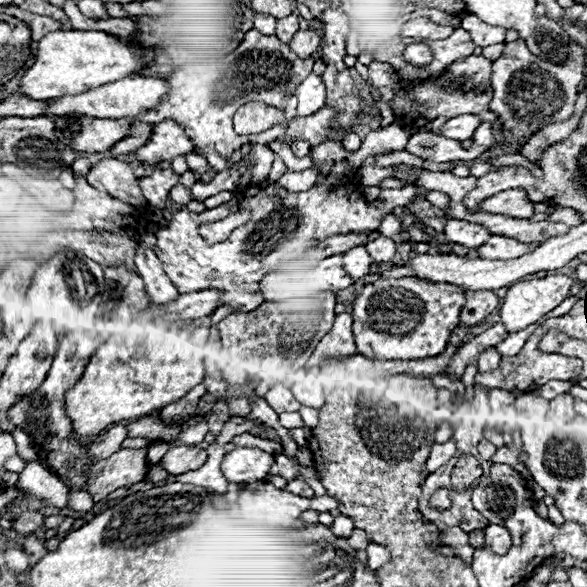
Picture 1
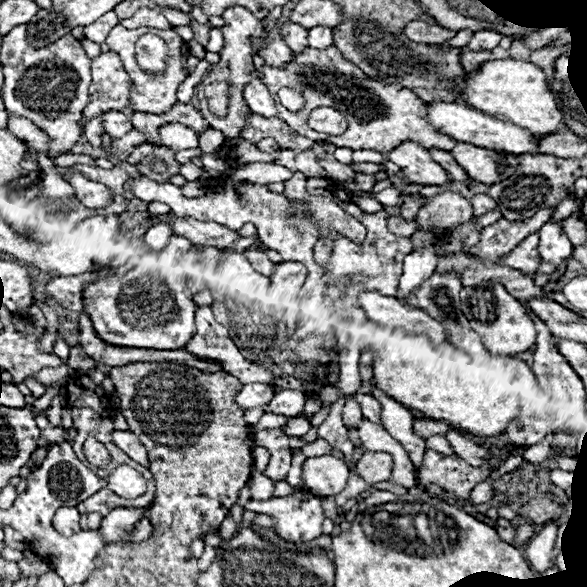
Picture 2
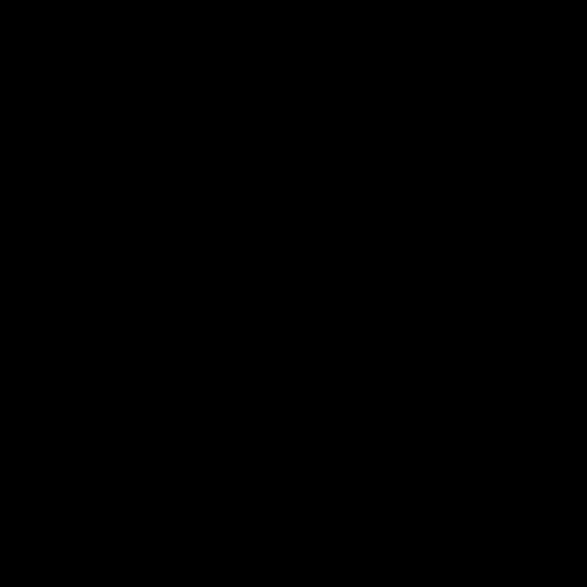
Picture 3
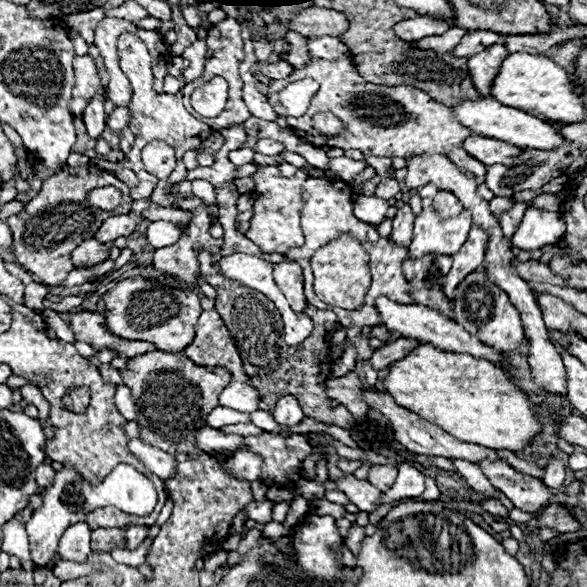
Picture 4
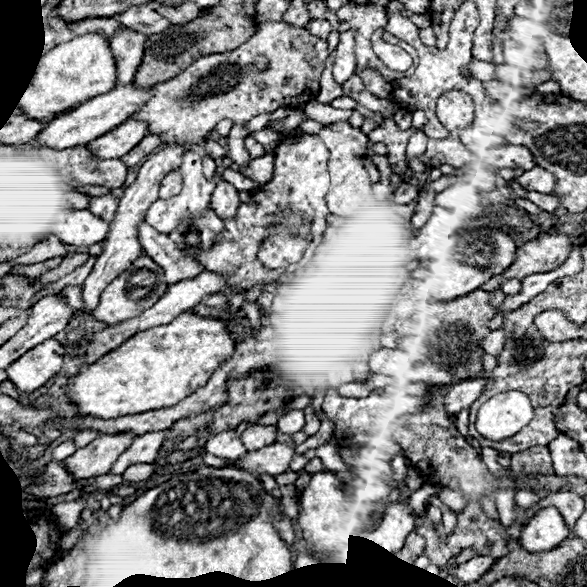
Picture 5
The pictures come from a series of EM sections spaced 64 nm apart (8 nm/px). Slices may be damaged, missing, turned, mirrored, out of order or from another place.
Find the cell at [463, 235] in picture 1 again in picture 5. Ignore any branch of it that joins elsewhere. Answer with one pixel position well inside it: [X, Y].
[507, 157]

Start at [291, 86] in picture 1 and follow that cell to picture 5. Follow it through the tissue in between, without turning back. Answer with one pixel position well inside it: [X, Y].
[185, 109]

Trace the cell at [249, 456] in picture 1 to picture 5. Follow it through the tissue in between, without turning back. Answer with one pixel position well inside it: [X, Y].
[274, 460]

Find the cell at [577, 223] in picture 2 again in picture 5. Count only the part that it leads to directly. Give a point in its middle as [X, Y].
[72, 200]

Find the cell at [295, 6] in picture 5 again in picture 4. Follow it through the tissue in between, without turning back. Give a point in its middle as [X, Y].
[298, 57]

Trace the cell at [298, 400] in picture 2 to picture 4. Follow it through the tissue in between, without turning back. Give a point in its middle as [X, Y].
[288, 412]

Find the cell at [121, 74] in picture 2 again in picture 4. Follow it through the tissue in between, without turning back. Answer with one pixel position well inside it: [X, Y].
[87, 79]

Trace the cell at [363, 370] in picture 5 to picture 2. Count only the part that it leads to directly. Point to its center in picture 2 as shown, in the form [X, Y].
[252, 314]

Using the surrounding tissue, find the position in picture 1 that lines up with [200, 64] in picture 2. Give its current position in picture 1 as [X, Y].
[362, 68]

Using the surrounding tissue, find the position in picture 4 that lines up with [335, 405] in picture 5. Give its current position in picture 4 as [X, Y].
[297, 447]

